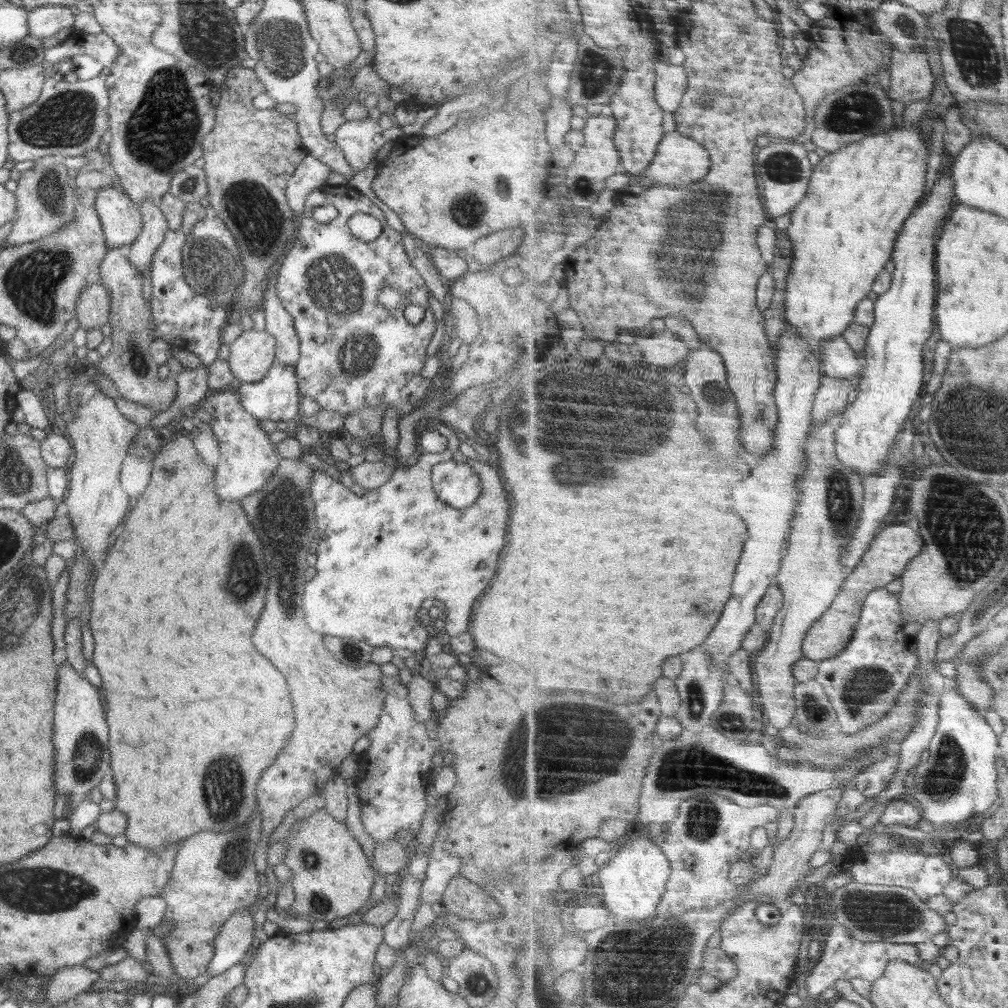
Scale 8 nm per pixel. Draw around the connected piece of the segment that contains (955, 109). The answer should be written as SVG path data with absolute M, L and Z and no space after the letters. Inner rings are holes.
M956 102L944 116L946 122L945 144L946 158L954 158L973 141L975 133L963 121L960 102Z

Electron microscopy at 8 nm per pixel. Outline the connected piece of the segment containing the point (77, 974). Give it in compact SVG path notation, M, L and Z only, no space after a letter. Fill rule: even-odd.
M84 965L59 968L50 978L44 994L49 1006L62 1004L81 992L89 990L101 976L97 970L92 971Z

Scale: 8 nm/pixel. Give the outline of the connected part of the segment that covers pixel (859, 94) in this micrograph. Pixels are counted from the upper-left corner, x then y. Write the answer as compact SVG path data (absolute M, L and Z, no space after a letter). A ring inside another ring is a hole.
M879 83L854 84L825 96L815 110L816 128L812 141L818 148L833 153L849 144L865 139L867 136L886 132L898 126L898 120L893 119L894 106L892 106L891 99L890 94L886 93Z

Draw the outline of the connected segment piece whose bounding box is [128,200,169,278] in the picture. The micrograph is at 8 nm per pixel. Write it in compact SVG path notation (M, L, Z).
M144 201L139 207L143 218L143 227L138 238L132 243L128 260L136 268L136 272L143 278L143 272L152 263L152 257L156 249L162 244L169 223L163 212L154 201Z

